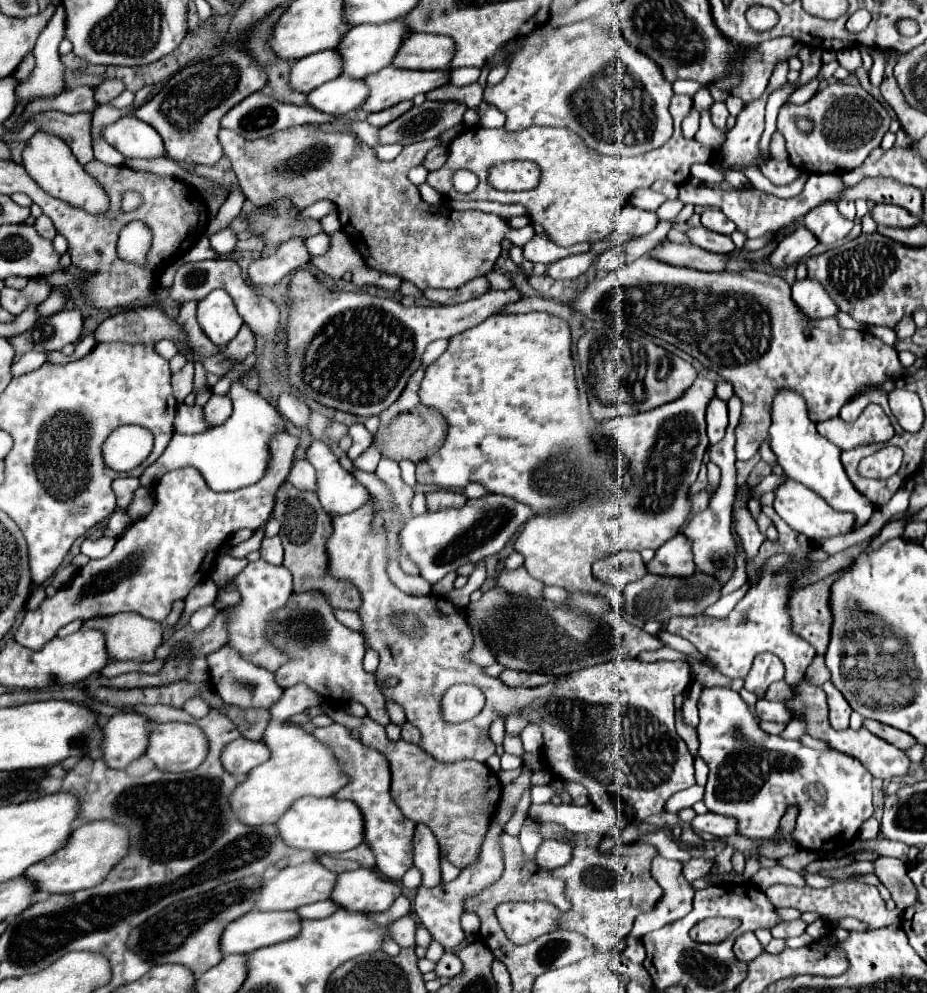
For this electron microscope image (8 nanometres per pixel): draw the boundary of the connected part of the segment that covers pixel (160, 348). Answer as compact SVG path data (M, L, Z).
M160 341L154 345L156 353L160 353L164 359L172 359L178 353L178 347L172 341Z

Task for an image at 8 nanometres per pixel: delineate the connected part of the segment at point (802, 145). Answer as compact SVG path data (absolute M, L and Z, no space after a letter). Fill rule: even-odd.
M834 83L820 89L808 103L790 105L784 103L778 113L778 131L786 139L786 149L790 155L790 163L806 173L838 173L852 171L864 163L872 149L880 147L884 133L890 127L888 109L876 101L862 87L854 87L848 83ZM798 113L808 113L816 123L814 131L804 135L798 133L796 117Z

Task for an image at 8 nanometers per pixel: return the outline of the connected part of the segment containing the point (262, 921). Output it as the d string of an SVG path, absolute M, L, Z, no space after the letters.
M250 911L246 915L242 915L240 919L232 921L220 939L220 949L224 955L232 955L232 953L252 953L260 947L268 947L268 945L276 945L288 939L294 939L300 933L300 915L296 911Z

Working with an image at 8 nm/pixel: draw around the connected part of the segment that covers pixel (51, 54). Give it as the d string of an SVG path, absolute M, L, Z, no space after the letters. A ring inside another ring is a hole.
M58 5L56 13L36 41L32 51L36 57L36 67L24 83L18 83L16 89L22 103L28 103L28 99L34 95L46 99L64 91L64 65L60 63L58 55L58 45L64 39L64 17L64 7Z

